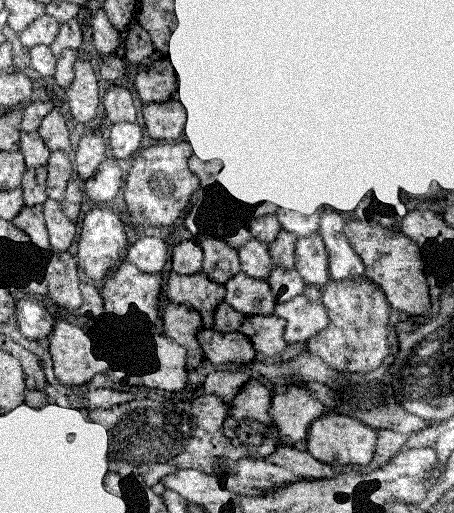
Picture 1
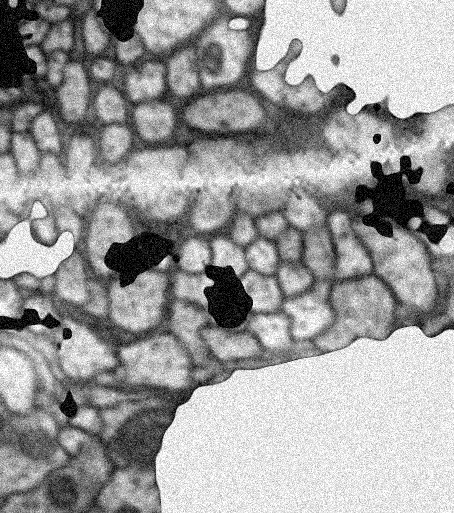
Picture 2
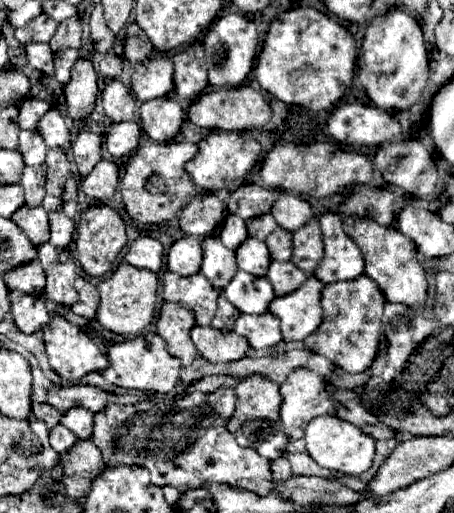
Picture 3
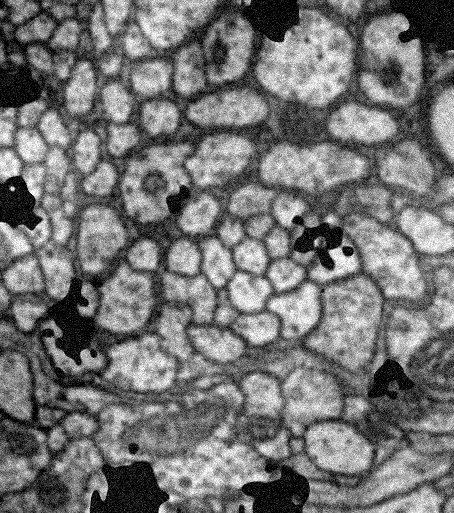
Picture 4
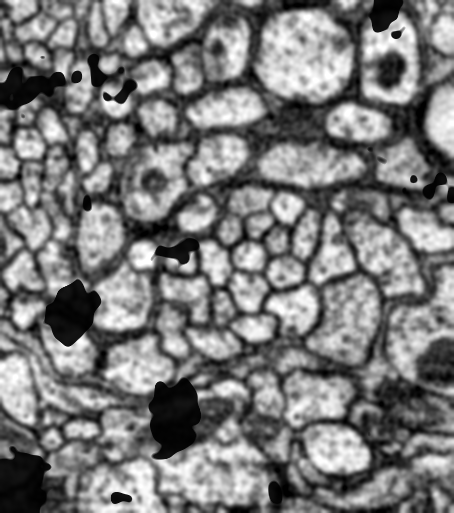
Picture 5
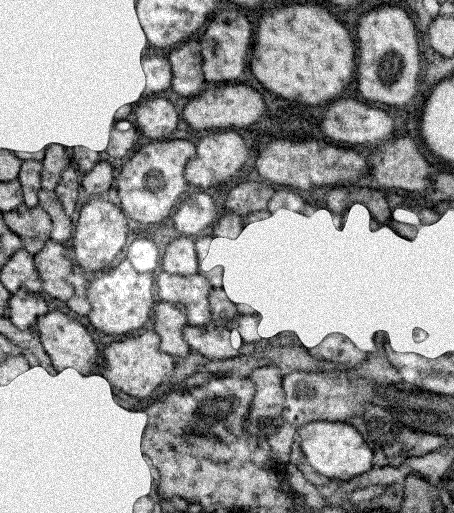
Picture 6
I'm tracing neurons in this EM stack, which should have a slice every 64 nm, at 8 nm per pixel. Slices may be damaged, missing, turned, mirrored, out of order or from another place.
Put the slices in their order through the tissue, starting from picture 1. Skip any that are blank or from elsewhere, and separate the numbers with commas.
1, 2, 3, 4, 5, 6

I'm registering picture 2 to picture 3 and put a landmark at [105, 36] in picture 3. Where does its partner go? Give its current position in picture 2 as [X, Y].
[96, 37]

